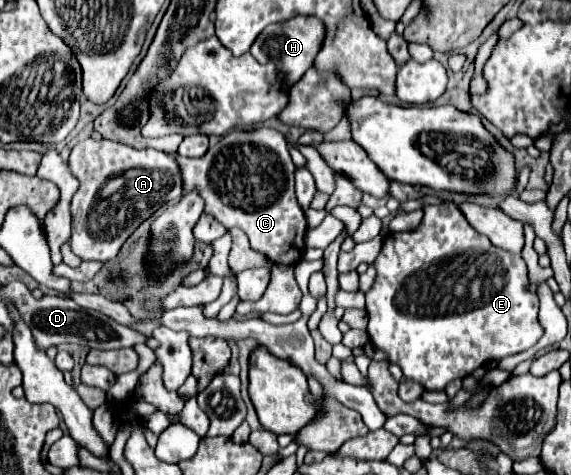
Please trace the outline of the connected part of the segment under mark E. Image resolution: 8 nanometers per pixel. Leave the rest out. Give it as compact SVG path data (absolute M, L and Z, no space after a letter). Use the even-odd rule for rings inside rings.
M455 203L425 205L423 211L425 211L425 215L423 215L423 221L419 227L405 231L405 233L389 233L383 241L381 253L373 263L373 267L377 271L375 281L373 281L371 289L365 293L367 315L369 315L367 333L369 333L369 339L373 341L373 345L389 357L389 363L397 363L403 369L403 375L407 379L423 383L425 389L445 389L451 381L471 375L477 367L481 367L487 361L499 361L507 355L515 355L515 353L521 353L521 351L533 347L541 339L543 327L537 319L539 297L527 291L527 267L525 267L525 261L521 259L521 255L513 255L509 251L501 251L499 247L493 247L493 243L489 243L489 239L485 235L481 239L481 235L467 223L465 215L461 215L461 209Z

